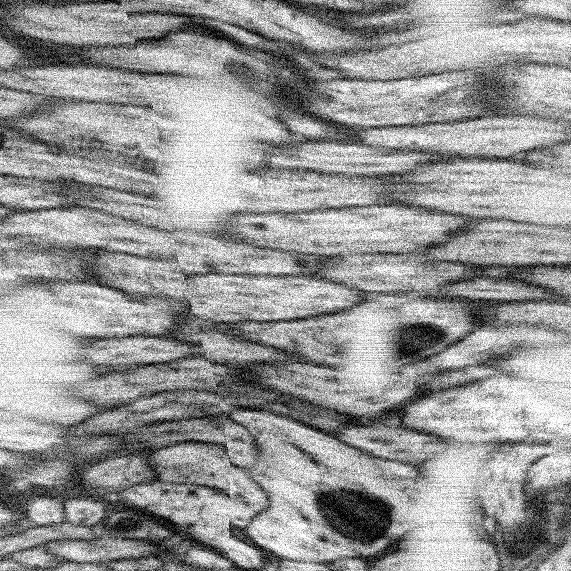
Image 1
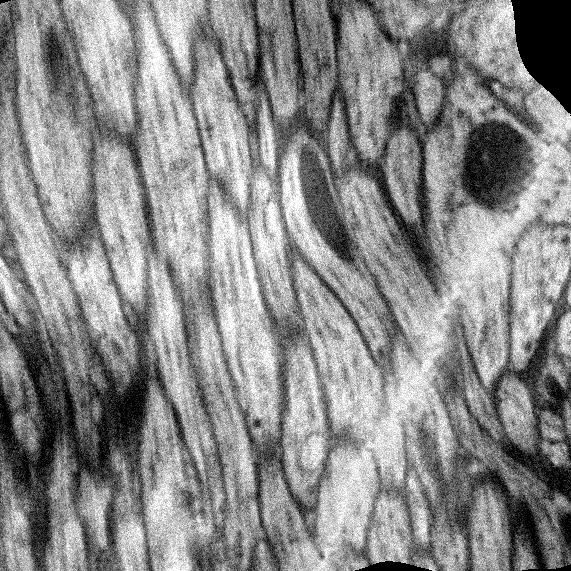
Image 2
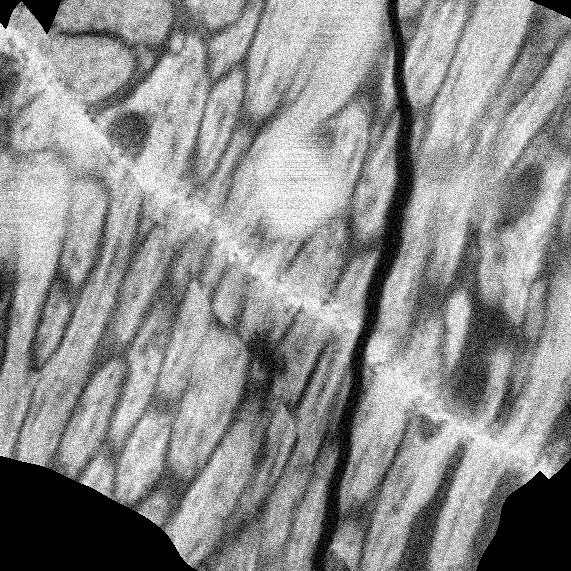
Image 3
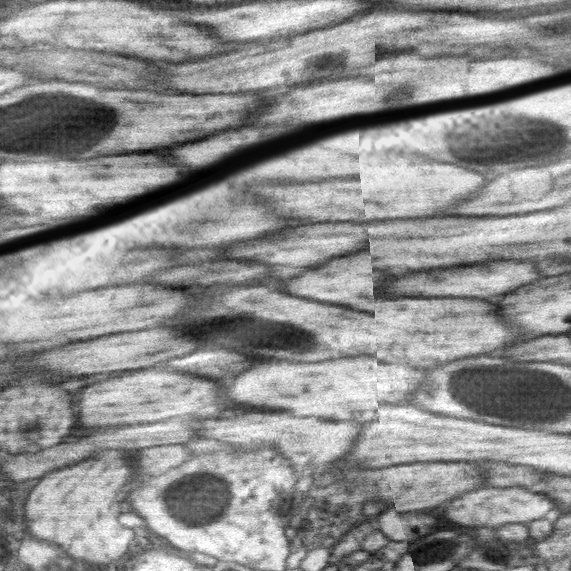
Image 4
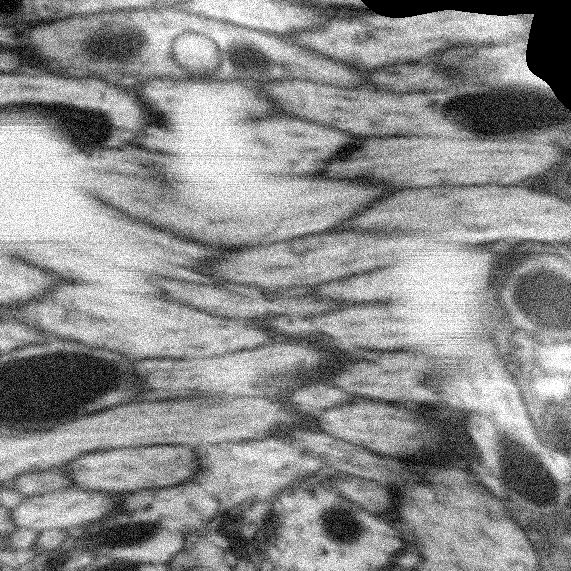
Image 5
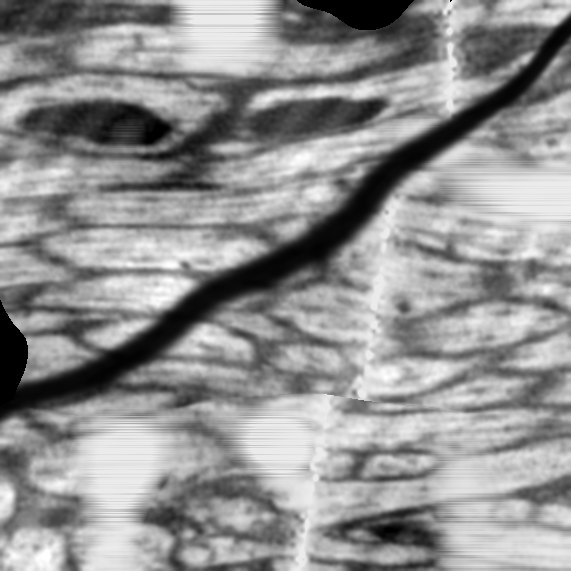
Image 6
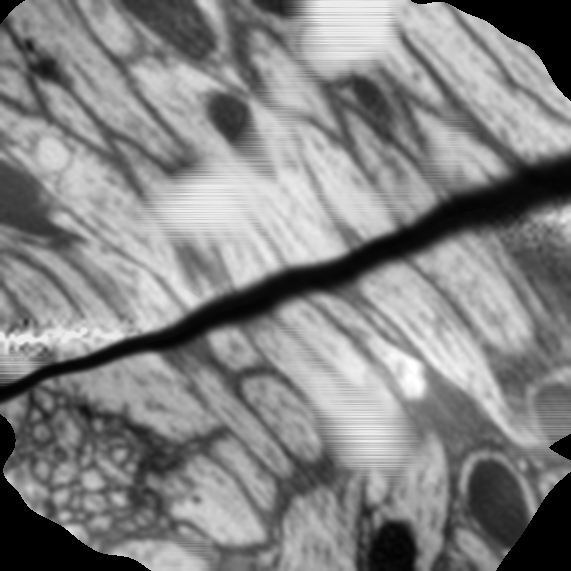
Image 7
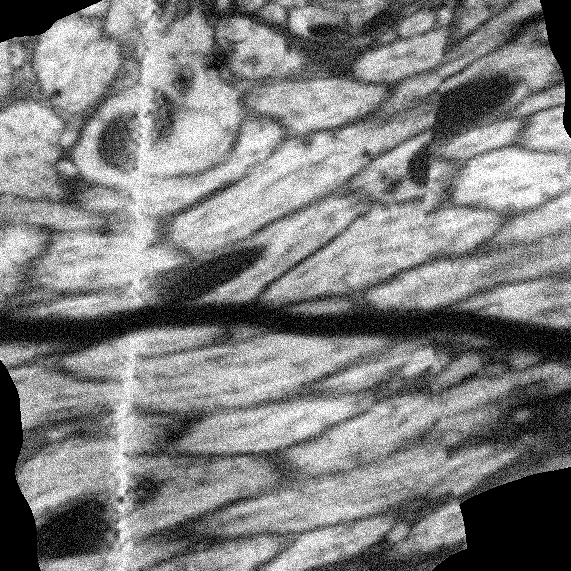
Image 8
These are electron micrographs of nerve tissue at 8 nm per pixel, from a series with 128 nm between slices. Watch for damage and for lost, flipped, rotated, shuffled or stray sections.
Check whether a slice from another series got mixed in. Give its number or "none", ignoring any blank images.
none

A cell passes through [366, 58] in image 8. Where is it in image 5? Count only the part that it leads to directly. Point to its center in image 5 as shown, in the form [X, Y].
[63, 509]

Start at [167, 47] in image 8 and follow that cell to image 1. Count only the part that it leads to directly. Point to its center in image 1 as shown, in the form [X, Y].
[333, 500]

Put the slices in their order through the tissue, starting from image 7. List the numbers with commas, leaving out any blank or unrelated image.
7, 5, 4, 8, 2, 1, 3, 6

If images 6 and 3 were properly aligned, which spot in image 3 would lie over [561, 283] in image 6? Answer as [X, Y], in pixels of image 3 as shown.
[164, 501]

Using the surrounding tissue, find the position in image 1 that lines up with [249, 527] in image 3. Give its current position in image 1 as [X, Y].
[31, 214]

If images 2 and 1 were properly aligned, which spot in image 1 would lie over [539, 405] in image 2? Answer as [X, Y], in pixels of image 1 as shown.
[100, 509]

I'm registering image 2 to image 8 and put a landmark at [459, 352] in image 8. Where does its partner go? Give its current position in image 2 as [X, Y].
[139, 450]

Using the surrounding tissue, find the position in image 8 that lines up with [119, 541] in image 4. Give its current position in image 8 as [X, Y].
[51, 122]

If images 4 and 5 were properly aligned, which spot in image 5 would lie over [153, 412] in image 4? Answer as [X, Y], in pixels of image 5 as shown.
[391, 448]

